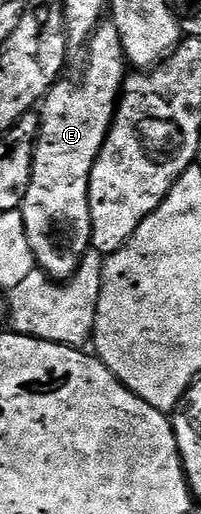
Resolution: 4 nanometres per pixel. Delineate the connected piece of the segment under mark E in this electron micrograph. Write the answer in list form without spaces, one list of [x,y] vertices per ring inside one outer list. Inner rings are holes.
[[[113,22],[99,24],[84,49],[84,55],[86,55],[86,69],[75,80],[63,78],[53,84],[45,100],[41,101],[42,125],[34,147],[32,182],[28,186],[28,194],[20,209],[32,246],[35,265],[46,272],[49,279],[59,282],[69,280],[76,274],[81,260],[91,249],[92,214],[88,198],[90,175],[92,166],[104,146],[108,130],[114,125],[114,113],[118,110],[122,86],[128,75],[128,61],[124,54],[124,46],[120,42],[120,30],[116,30]]]

